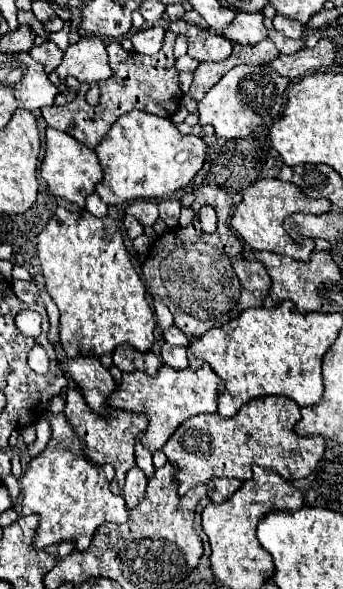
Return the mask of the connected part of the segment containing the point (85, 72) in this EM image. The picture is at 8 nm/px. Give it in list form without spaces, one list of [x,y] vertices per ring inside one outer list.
[[[82,36],[80,42],[70,44],[64,52],[58,72],[74,76],[78,82],[90,86],[114,74],[108,64],[106,44],[100,36]]]

